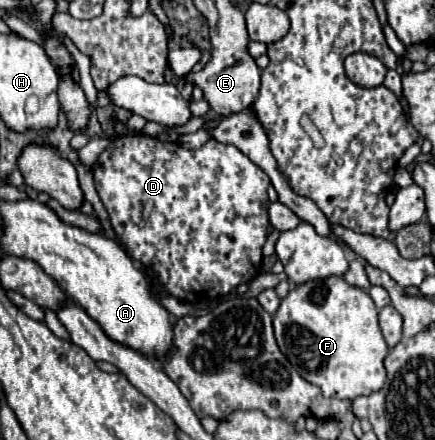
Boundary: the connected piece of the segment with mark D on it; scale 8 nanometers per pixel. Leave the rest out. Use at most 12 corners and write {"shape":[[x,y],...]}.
{"shape":[[117,137],[91,167],[169,295],[259,275],[267,173],[237,147]]}

